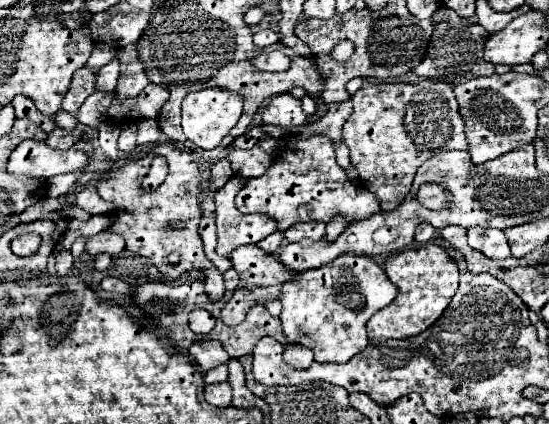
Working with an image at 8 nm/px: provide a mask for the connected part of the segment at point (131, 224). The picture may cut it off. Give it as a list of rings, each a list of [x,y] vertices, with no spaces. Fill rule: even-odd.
[[[157,145],[149,155],[141,157],[141,159],[131,159],[131,161],[119,163],[119,167],[113,175],[97,181],[97,191],[105,201],[109,201],[117,207],[117,221],[115,221],[115,225],[109,227],[109,231],[119,233],[125,239],[127,249],[131,253],[151,259],[151,263],[169,281],[179,279],[185,271],[191,271],[191,269],[203,271],[205,293],[209,295],[211,301],[219,301],[225,295],[223,275],[208,260],[204,252],[203,241],[197,233],[199,219],[201,219],[201,209],[199,209],[201,187],[199,185],[201,185],[201,171],[197,169],[197,163],[191,157],[187,157],[185,151],[179,151],[171,145]],[[155,155],[163,155],[167,159],[169,173],[167,173],[165,183],[157,191],[145,193],[141,189],[141,181],[149,173],[149,167],[151,167],[151,161],[153,161]],[[171,221],[183,221],[185,227],[183,229],[167,229],[167,225]],[[175,249],[181,251],[183,259],[181,259],[179,265],[173,267],[173,265],[167,263],[167,255]]]

